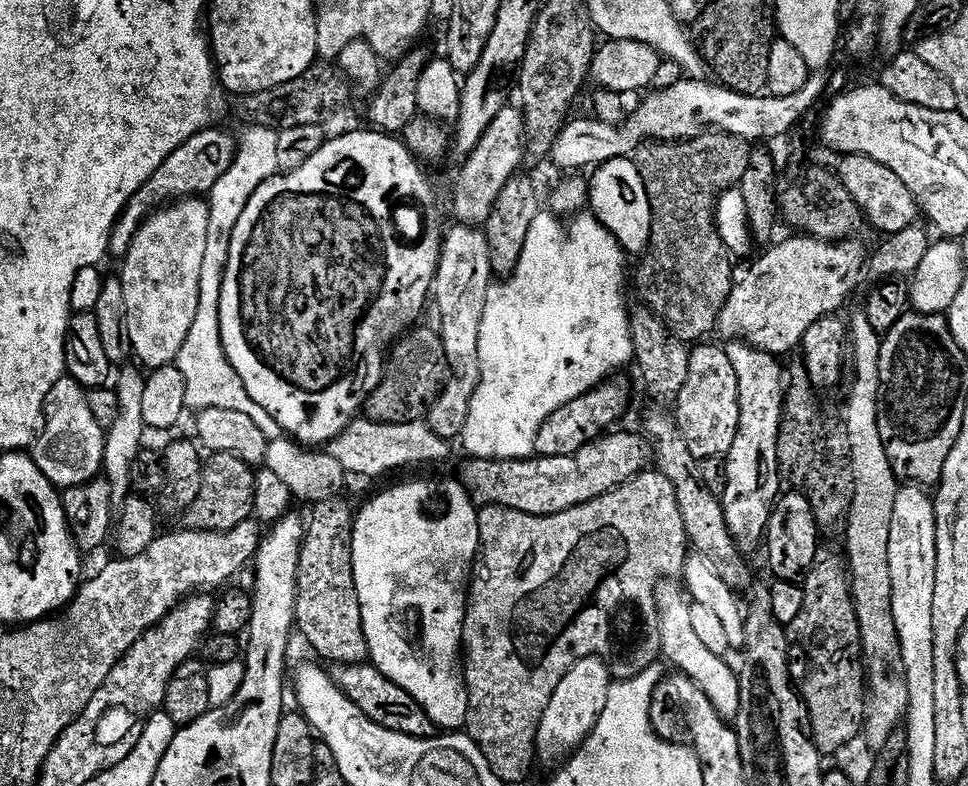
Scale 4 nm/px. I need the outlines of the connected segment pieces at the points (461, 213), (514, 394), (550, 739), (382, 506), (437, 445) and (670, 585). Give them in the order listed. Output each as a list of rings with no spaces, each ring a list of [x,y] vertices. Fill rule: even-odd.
[[[505,106],[498,112],[486,134],[479,139],[472,152],[467,153],[464,165],[456,176],[456,193],[452,196],[452,212],[459,223],[482,226],[490,218],[496,196],[512,176],[517,175],[520,163],[526,157],[526,135],[523,113],[514,106]]]
[[[541,210],[538,218],[530,222],[530,234],[526,234],[526,246],[522,246],[522,254],[518,258],[518,266],[507,277],[505,284],[493,283],[486,294],[486,310],[482,314],[482,330],[478,334],[478,358],[480,359],[480,381],[474,390],[474,398],[470,402],[470,418],[466,418],[462,443],[468,451],[469,457],[477,460],[527,460],[536,455],[536,439],[538,430],[566,402],[586,394],[591,388],[605,383],[609,379],[611,372],[616,372],[619,368],[624,368],[634,360],[632,350],[632,335],[630,334],[630,303],[624,297],[624,283],[629,283],[630,268],[624,265],[626,253],[623,246],[614,238],[606,226],[599,224],[595,216],[591,214],[580,214],[571,221],[568,232],[563,228],[561,217],[548,210]]]
[[[587,656],[570,666],[562,682],[558,682],[558,690],[554,690],[550,706],[546,706],[538,726],[536,755],[541,761],[559,765],[583,744],[594,730],[598,718],[602,718],[602,710],[606,710],[606,698],[610,698],[613,683],[613,669],[601,657]]]
[[[452,478],[444,484],[444,509],[440,516],[428,516],[424,503],[428,500],[428,484],[424,480],[408,480],[405,484],[396,484],[385,492],[380,492],[364,509],[357,511],[352,526],[352,577],[358,590],[358,602],[362,610],[364,641],[368,644],[368,654],[372,667],[382,673],[390,682],[402,686],[422,710],[431,718],[432,723],[440,730],[460,730],[468,723],[468,688],[464,685],[462,667],[462,645],[464,643],[464,619],[468,609],[468,585],[472,569],[480,551],[480,527],[478,526],[478,508],[465,490],[459,479]]]
[[[357,418],[344,428],[342,434],[327,447],[332,457],[338,458],[345,473],[366,478],[376,478],[390,470],[408,464],[444,462],[452,454],[453,445],[430,430],[425,421],[404,424],[377,423],[367,418]]]
[[[665,578],[656,585],[654,593],[654,608],[658,613],[660,630],[660,651],[663,659],[673,664],[673,669],[691,677],[703,689],[714,708],[725,720],[735,721],[736,711],[740,709],[740,678],[737,669],[731,668],[725,657],[713,654],[707,646],[698,639],[690,618],[692,604],[690,597],[681,581],[676,578]],[[660,611],[660,616],[659,612]]]

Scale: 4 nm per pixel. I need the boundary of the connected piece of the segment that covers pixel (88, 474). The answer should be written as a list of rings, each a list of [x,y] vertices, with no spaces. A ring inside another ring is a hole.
[[[64,375],[54,382],[50,394],[46,394],[42,427],[35,437],[30,455],[38,470],[57,488],[73,488],[97,479],[104,467],[104,441],[106,430],[90,411],[88,394],[84,387]]]

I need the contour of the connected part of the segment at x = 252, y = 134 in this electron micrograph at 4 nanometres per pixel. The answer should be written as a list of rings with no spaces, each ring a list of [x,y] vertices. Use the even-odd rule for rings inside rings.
[[[249,127],[243,137],[239,137],[239,148],[236,160],[222,174],[222,178],[212,187],[210,193],[210,230],[206,242],[206,262],[202,264],[202,282],[200,283],[200,305],[194,318],[194,326],[190,326],[190,334],[186,338],[186,346],[182,346],[178,367],[185,379],[185,402],[192,410],[202,408],[218,408],[222,410],[238,410],[246,414],[266,434],[269,440],[281,439],[282,433],[278,422],[246,390],[242,378],[234,370],[234,366],[226,358],[220,333],[220,291],[224,285],[224,271],[230,258],[230,242],[234,238],[234,226],[238,226],[238,218],[242,218],[242,210],[246,210],[246,202],[262,186],[262,182],[271,180],[280,172],[278,166],[278,138],[280,133],[269,128]]]

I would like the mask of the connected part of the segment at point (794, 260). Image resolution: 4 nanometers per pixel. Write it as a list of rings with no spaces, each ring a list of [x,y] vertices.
[[[796,234],[792,237],[794,237],[793,240],[784,240],[781,242],[781,244],[779,244],[779,242],[773,243],[771,247],[765,251],[769,252],[766,253],[765,256],[762,257],[761,260],[758,261],[757,264],[754,265],[753,268],[741,278],[741,280],[739,277],[738,282],[733,283],[730,298],[726,302],[726,306],[720,315],[720,323],[718,325],[719,335],[722,334],[724,336],[732,336],[728,338],[743,337],[743,339],[747,341],[747,343],[751,344],[752,347],[760,348],[763,350],[763,352],[770,352],[777,358],[784,358],[784,355],[786,355],[787,352],[792,352],[795,350],[795,348],[797,351],[797,349],[801,347],[803,336],[806,334],[807,330],[809,330],[810,326],[814,324],[814,322],[818,322],[818,320],[822,319],[824,316],[830,316],[841,311],[839,308],[847,302],[848,295],[850,295],[851,292],[856,288],[856,284],[854,281],[852,281],[852,279],[854,279],[859,272],[863,273],[866,268],[866,252],[864,256],[864,248],[859,244],[861,241],[855,238],[841,240],[839,243],[828,243],[825,240],[818,240],[813,236],[805,234]]]

